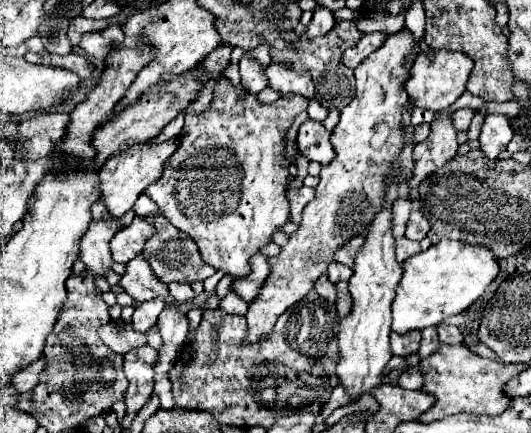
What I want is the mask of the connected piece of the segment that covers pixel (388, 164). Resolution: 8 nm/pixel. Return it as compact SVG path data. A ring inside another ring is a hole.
M404 28L390 34L376 52L354 69L354 100L340 112L340 122L330 138L336 158L328 166L322 166L316 196L304 208L300 228L290 234L282 252L270 258L272 272L246 314L250 330L246 342L268 336L276 318L314 290L316 280L326 274L328 266L334 262L334 254L354 236L368 232L368 226L378 212L390 210L400 198L410 198L416 126L410 122L410 112L406 108L408 94L404 82L410 74L406 56L418 54L414 48L416 38Z

